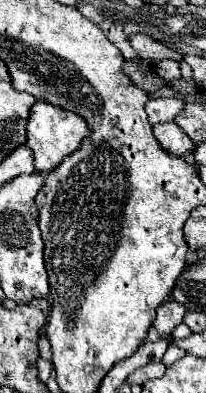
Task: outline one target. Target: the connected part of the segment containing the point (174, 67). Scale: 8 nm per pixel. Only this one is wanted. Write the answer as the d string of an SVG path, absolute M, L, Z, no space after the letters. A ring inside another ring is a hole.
M162 59L160 63L156 63L156 75L164 81L174 81L180 79L180 63L172 61L172 59Z

